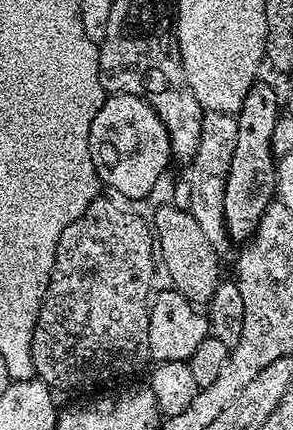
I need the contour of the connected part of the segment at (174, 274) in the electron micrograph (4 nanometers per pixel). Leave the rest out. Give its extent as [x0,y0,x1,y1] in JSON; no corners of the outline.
[156,204,220,306]

